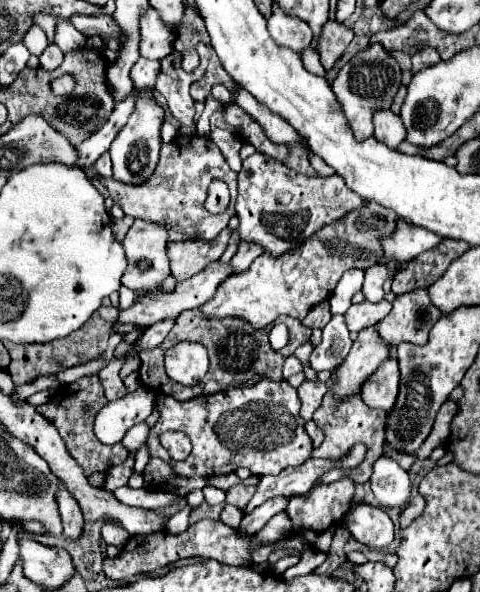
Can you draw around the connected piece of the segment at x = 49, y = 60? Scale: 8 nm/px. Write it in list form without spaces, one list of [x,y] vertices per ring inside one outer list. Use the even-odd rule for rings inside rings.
[[[50,44],[40,56],[40,66],[44,70],[54,70],[62,64],[62,60],[64,60],[64,52],[58,48],[58,44]]]

